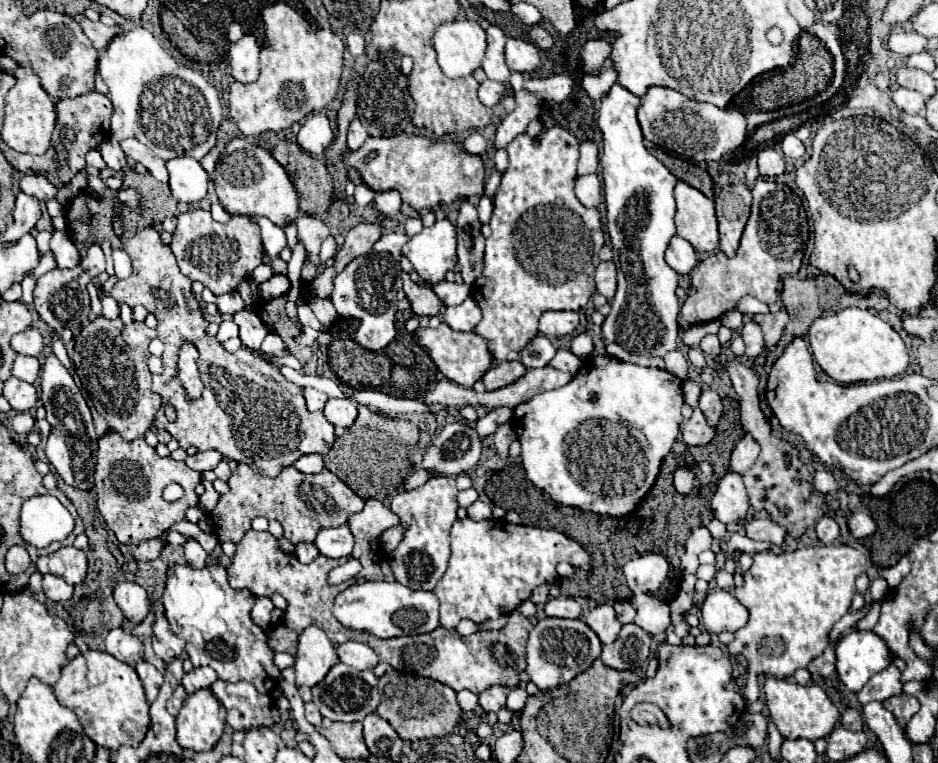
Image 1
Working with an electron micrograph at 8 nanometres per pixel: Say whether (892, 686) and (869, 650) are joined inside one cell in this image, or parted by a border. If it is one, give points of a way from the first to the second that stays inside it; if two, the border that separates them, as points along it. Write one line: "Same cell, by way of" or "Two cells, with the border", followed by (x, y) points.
Two cells, with the border (857, 693), (859, 690), (862, 690), (863, 686), (867, 685), (867, 682), (875, 674), (878, 674), (892, 663)

